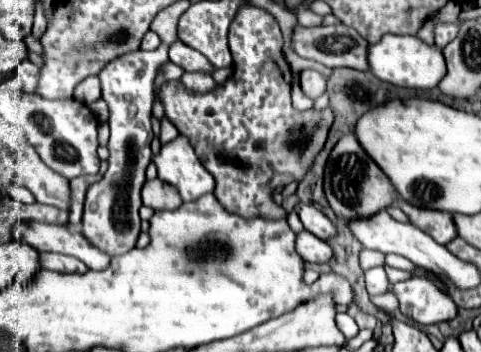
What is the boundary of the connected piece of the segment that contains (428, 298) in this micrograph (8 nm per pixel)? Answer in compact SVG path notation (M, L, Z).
M423 277L395 283L391 291L399 299L401 313L421 325L453 319L457 313L453 299Z

